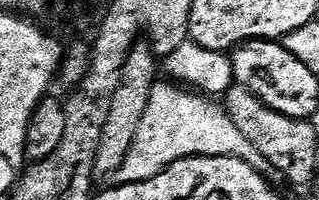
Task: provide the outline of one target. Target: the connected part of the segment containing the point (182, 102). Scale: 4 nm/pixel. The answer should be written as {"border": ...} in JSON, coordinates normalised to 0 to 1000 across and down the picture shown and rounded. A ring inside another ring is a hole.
{"border":[[[483,410],[404,775],[373,840],[382,900],[470,895],[549,805],[592,795],[605,775],[721,775],[727,795],[755,795],[796,845],[834,830],[824,765],[812,765],[812,745],[799,745],[799,725],[787,725],[787,705],[774,705],[774,685],[749,665],[749,645],[737,645],[702,550],[680,540],[677,555],[652,515],[658,500],[627,470],[589,475],[539,410],[505,410]],[[467,715],[480,715],[480,735],[467,735]]]}

